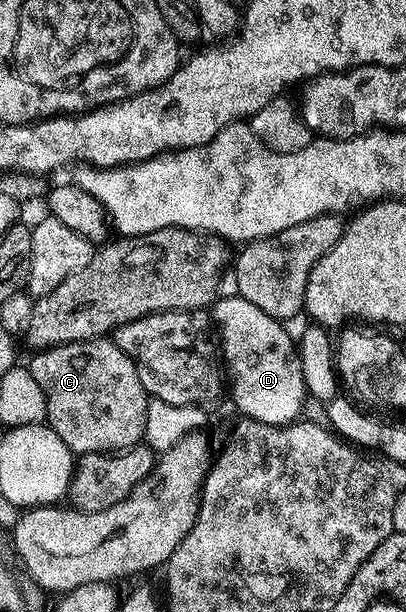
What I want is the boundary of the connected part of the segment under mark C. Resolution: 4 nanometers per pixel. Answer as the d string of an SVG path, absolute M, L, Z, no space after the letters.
M109 338L86 339L83 343L63 343L49 349L42 349L28 369L32 377L36 377L36 385L44 389L44 397L48 401L48 426L54 430L73 451L81 457L88 453L104 451L126 451L129 447L139 446L146 434L146 414L150 399L138 376L138 364L120 350L117 343Z

